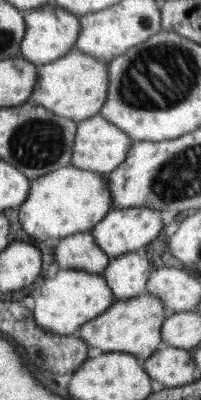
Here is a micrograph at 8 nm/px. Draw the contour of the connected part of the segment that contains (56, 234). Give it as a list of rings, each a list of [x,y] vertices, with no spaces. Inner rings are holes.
[[[65,166],[33,181],[28,199],[19,206],[21,229],[39,241],[59,241],[96,227],[114,209],[107,174]]]

